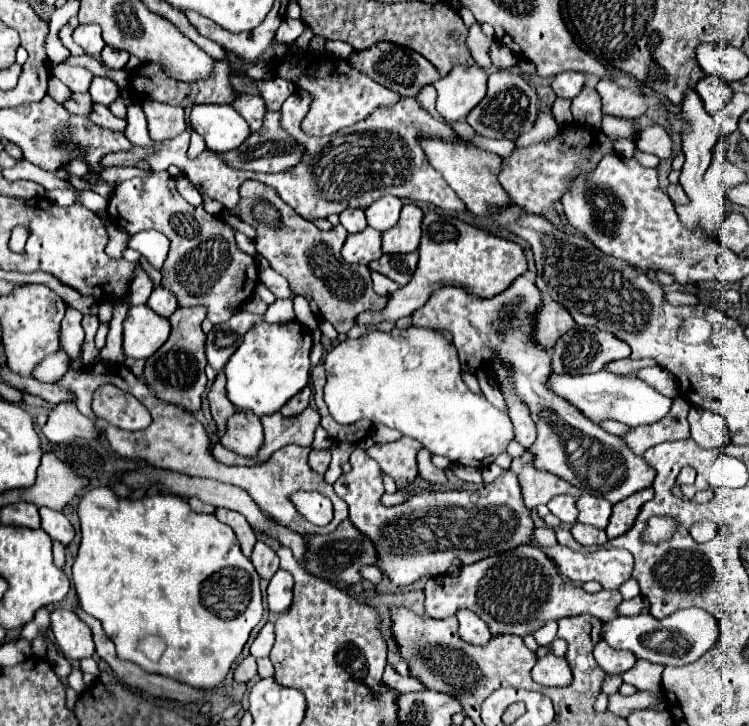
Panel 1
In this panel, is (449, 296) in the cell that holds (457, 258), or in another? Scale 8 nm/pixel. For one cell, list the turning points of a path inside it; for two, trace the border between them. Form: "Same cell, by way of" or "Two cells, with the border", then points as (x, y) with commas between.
Two cells, with the border (411, 316), (416, 312), (416, 309), (423, 307), (438, 289), (449, 286), (461, 287), (474, 297), (491, 299), (506, 291), (520, 277)

